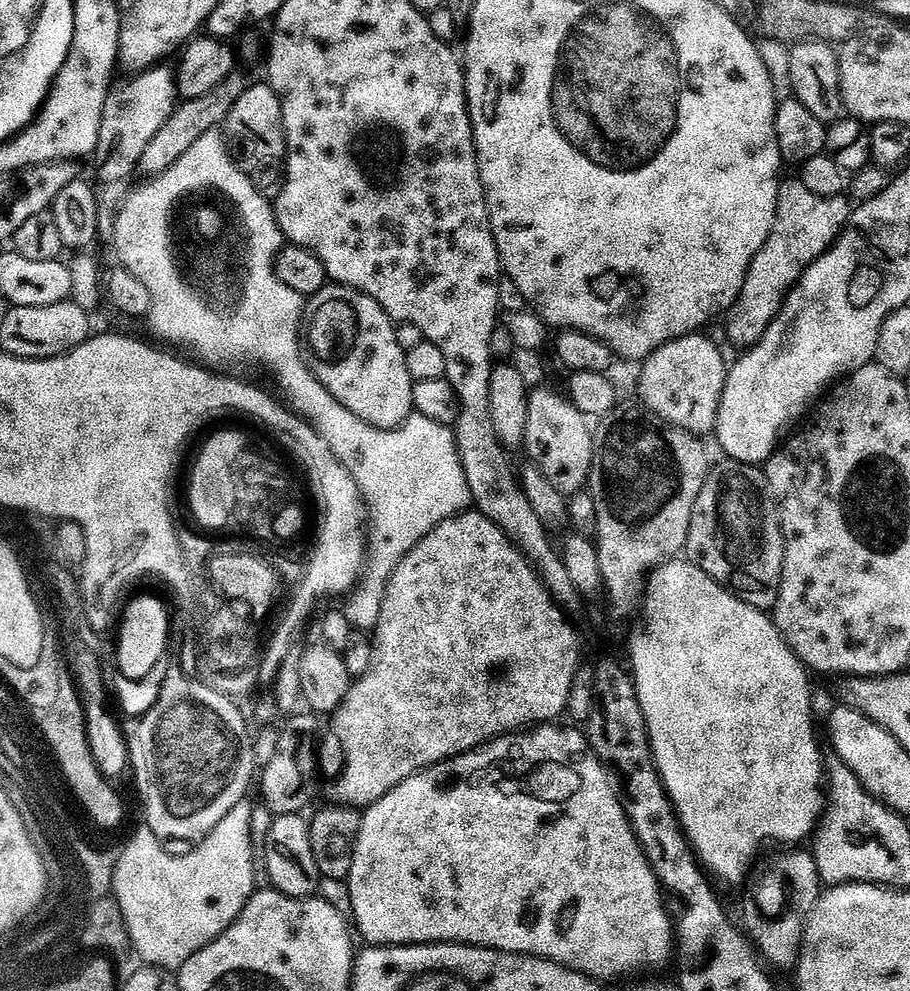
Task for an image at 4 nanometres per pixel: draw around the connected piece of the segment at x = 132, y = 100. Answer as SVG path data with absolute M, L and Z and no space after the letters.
M153 66L125 84L117 83L106 98L102 114L102 130L98 134L98 146L94 161L100 167L100 176L108 182L120 182L137 173L140 159L162 126L166 125L178 105L176 80L164 66Z

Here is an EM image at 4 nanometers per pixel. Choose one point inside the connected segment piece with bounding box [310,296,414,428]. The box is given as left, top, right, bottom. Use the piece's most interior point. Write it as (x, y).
(372, 381)

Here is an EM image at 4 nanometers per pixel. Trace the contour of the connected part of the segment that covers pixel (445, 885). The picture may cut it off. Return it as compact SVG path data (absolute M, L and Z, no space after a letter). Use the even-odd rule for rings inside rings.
M536 726L531 730L520 730L515 734L498 736L487 744L464 752L440 764L431 764L422 768L410 778L403 780L394 790L390 790L374 803L363 809L360 817L360 833L356 839L354 862L347 878L349 888L350 916L354 928L368 939L372 946L399 946L402 944L469 944L475 948L496 948L499 952L514 952L518 956L535 956L555 964L562 961L576 964L578 958L564 958L562 954L548 954L548 934L546 924L540 928L532 922L532 912L552 912L552 872L556 874L556 862L564 862L568 872L576 862L616 862L624 874L644 874L642 866L648 861L640 848L638 838L628 821L628 812L624 808L621 789L603 760L592 751L587 735L576 728L552 728L556 726ZM540 872L546 872L546 900L540 900Z

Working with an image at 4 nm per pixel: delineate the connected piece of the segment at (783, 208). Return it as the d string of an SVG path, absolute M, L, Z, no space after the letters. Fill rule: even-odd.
M800 178L785 179L781 183L776 203L776 221L770 230L770 238L766 238L762 250L758 250L746 274L740 297L726 316L728 336L734 343L751 346L764 337L804 271L836 243L849 215L850 204L844 196L822 198L814 194L814 190L806 190Z

